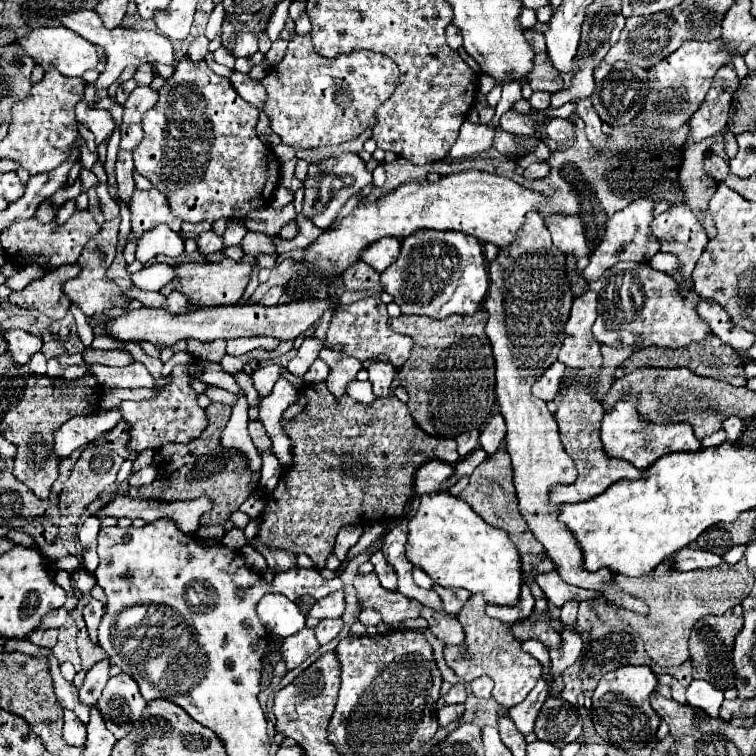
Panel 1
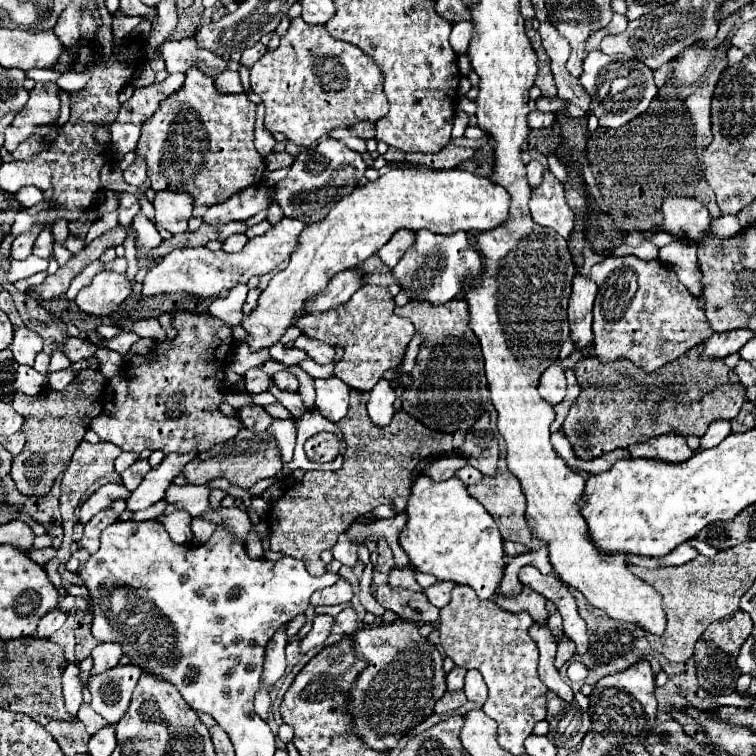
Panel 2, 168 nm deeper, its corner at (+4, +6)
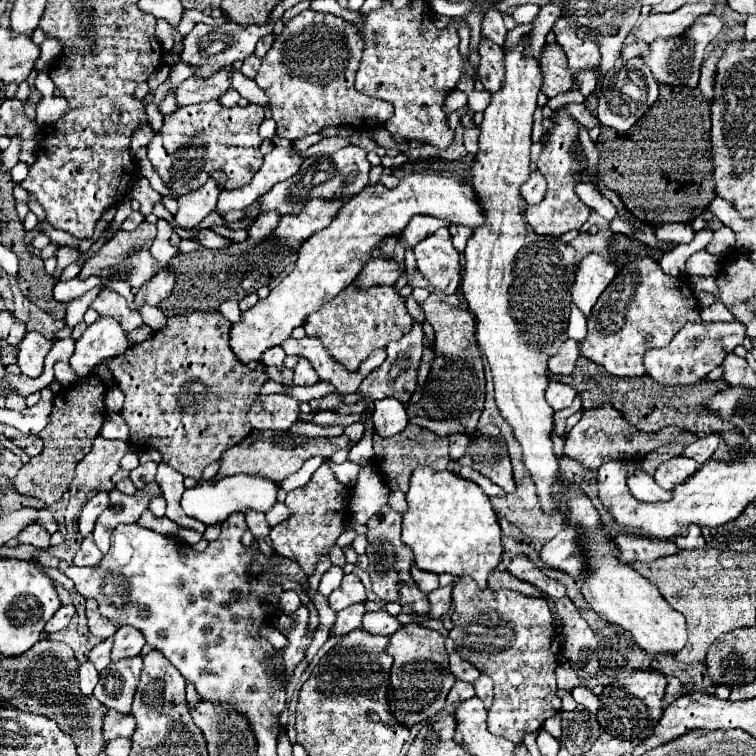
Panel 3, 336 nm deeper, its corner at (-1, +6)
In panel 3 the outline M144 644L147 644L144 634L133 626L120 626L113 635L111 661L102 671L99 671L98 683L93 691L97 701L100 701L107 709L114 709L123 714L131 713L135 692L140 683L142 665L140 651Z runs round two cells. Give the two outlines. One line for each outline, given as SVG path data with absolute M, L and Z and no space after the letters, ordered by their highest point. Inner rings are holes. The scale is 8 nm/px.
M129 625L118 627L113 635L111 661L119 662L119 660L141 656L140 651L144 644L147 644L147 640L136 627Z
M141 656L110 661L99 671L98 683L93 695L107 709L123 714L131 713L135 692L141 677Z

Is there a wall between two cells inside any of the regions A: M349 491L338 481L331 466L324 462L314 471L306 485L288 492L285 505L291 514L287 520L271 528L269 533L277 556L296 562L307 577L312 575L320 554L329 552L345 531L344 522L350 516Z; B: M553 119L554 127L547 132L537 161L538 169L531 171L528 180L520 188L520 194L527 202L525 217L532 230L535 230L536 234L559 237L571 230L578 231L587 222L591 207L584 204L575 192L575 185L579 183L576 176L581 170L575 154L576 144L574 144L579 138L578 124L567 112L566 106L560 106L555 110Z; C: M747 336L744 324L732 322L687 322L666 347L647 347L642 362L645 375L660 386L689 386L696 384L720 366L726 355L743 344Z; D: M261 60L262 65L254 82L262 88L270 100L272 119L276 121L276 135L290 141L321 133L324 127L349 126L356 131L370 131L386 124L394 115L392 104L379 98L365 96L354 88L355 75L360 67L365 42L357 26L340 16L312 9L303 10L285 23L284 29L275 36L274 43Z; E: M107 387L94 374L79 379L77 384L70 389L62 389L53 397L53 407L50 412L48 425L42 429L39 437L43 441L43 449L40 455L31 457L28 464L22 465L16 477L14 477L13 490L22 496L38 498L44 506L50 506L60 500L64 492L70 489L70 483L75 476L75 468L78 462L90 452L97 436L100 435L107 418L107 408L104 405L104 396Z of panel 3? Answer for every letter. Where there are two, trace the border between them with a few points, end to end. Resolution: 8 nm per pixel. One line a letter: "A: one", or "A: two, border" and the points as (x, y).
A: one
B: two, border (537, 169), (546, 180), (545, 195), (538, 203), (527, 205)
C: one
D: one
E: one

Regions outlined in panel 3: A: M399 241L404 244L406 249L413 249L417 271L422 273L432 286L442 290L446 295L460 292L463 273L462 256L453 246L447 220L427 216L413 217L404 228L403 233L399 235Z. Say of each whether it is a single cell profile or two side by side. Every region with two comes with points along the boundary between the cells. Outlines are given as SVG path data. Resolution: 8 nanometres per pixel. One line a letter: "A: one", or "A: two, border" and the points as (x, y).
A: two, border (448, 227), (439, 227), (422, 238), (413, 249)

